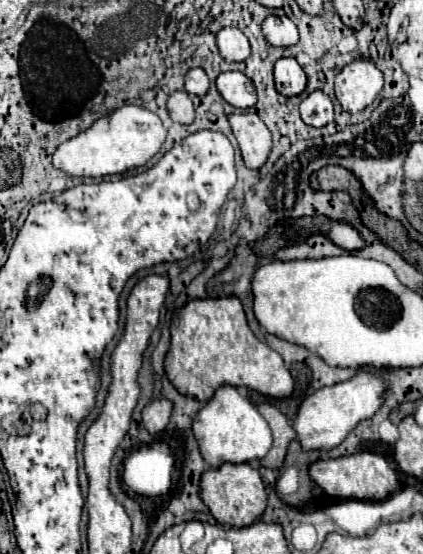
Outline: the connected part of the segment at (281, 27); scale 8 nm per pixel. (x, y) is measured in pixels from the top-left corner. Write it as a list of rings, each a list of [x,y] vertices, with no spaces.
[[[267,16],[263,22],[263,34],[271,46],[293,46],[299,40],[295,24],[287,16]]]

